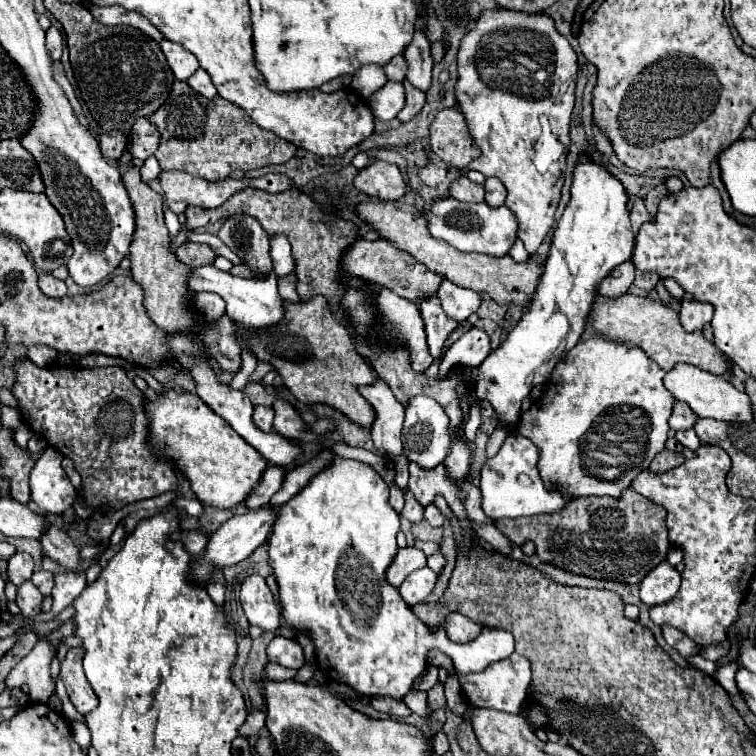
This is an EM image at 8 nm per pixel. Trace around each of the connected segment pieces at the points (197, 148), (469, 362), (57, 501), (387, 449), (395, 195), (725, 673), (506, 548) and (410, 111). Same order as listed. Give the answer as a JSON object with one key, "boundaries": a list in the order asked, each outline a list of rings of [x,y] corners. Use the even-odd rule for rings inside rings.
{"boundaries":[[[[180,80],[174,82],[168,100],[154,114],[150,114],[148,120],[160,132],[160,146],[154,152],[154,156],[162,170],[180,170],[180,172],[188,172],[192,176],[206,178],[206,180],[222,180],[222,178],[228,178],[228,174],[234,170],[248,172],[248,170],[270,166],[270,164],[282,164],[282,162],[288,162],[296,154],[294,144],[282,140],[270,130],[260,128],[240,106],[220,96],[212,100],[198,96],[198,92],[194,92],[186,82],[180,82]]],[[[472,328],[448,348],[448,352],[446,352],[446,356],[444,356],[442,364],[440,364],[438,374],[440,374],[440,378],[444,378],[448,368],[452,368],[456,364],[466,364],[466,366],[478,368],[488,354],[490,354],[488,334],[484,330]]],[[[54,450],[42,452],[30,474],[32,500],[46,514],[62,514],[76,500],[76,488],[70,484],[60,466],[62,454]]],[[[376,378],[372,384],[360,386],[358,392],[372,404],[376,418],[372,424],[372,440],[378,452],[384,456],[400,456],[404,452],[400,430],[404,422],[404,406],[394,398],[390,386]]],[[[372,162],[368,168],[362,168],[354,180],[354,186],[368,194],[370,198],[382,200],[400,200],[406,194],[406,182],[396,164]]],[[[732,660],[732,662],[726,662],[726,664],[718,666],[716,672],[714,672],[714,680],[716,680],[726,692],[730,692],[730,694],[738,694],[738,688],[736,688],[736,684],[734,684],[734,674],[736,674],[736,670],[738,670],[738,664]]],[[[472,522],[472,530],[478,538],[484,538],[496,552],[508,556],[512,552],[512,542],[494,526],[494,524],[474,524]]],[[[404,82],[404,88],[406,88],[406,106],[398,114],[400,122],[412,120],[424,106],[424,92],[422,90],[414,88],[410,82]]]]}

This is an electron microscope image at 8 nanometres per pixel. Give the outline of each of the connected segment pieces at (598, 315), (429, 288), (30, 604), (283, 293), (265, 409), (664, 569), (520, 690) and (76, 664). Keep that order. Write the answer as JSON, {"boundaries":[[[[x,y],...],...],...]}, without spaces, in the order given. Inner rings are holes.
{"boundaries":[[[[632,294],[614,298],[614,300],[596,296],[594,304],[592,304],[590,320],[592,320],[592,326],[596,328],[596,332],[600,332],[602,336],[606,336],[614,342],[642,348],[648,354],[648,358],[652,358],[666,372],[672,370],[678,362],[690,362],[698,368],[704,368],[706,372],[718,374],[718,376],[726,374],[730,368],[728,358],[724,354],[720,354],[712,342],[704,340],[702,332],[686,332],[682,328],[680,314],[676,312],[676,308],[672,308],[660,300],[640,298],[640,296],[632,296]]],[[[356,240],[340,258],[340,272],[348,274],[348,276],[362,276],[370,282],[376,282],[376,284],[382,284],[386,288],[390,288],[392,292],[396,292],[398,296],[402,298],[408,298],[412,302],[418,302],[418,300],[424,300],[424,298],[430,298],[438,292],[444,276],[438,276],[430,270],[426,270],[422,264],[418,264],[418,260],[414,260],[410,254],[394,248],[392,244],[388,242],[382,242],[382,240],[374,240],[374,242],[368,242],[368,240]]],[[[24,582],[22,586],[18,586],[16,604],[22,610],[22,616],[26,616],[26,618],[36,616],[40,612],[40,602],[42,602],[42,594],[32,582]]],[[[292,272],[288,276],[283,278],[277,278],[278,281],[278,291],[283,300],[288,302],[298,302],[300,300],[296,292],[296,276]]],[[[256,406],[252,420],[256,424],[256,428],[260,428],[262,432],[270,432],[272,430],[272,420],[274,420],[274,410],[270,406]]],[[[666,560],[658,564],[640,582],[640,600],[646,606],[658,606],[674,598],[680,588],[680,574]]],[[[514,652],[510,658],[490,664],[484,672],[458,676],[458,682],[460,682],[468,702],[472,706],[502,710],[502,712],[510,712],[510,714],[520,714],[526,706],[526,700],[528,700],[526,696],[528,696],[528,690],[530,690],[530,662],[524,656]],[[476,700],[480,700],[480,702],[476,702]],[[492,700],[496,700],[496,702],[492,702]]],[[[70,648],[60,664],[60,676],[74,708],[80,714],[88,714],[98,704],[98,698],[94,696],[94,690],[90,688],[84,676],[82,656],[84,656],[84,648]]]]}

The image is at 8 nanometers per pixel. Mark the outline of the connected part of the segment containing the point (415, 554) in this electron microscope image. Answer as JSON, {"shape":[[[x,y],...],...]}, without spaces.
{"shape":[[[400,548],[398,554],[394,556],[392,564],[386,570],[386,580],[388,580],[388,584],[402,584],[410,572],[424,568],[424,566],[426,566],[426,556],[422,550]]]}

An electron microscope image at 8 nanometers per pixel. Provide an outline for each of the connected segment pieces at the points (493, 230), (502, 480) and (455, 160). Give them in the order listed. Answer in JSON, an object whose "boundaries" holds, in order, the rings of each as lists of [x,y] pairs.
{"boundaries":[[[[436,200],[430,208],[428,216],[428,228],[434,238],[446,240],[450,246],[462,252],[480,252],[490,256],[506,256],[510,246],[516,240],[518,222],[514,220],[514,212],[510,212],[506,206],[490,208],[488,204],[462,204],[458,200]]],[[[510,432],[504,440],[500,452],[486,460],[480,472],[480,494],[482,494],[482,510],[488,518],[520,518],[520,516],[534,516],[556,512],[564,508],[566,500],[556,490],[546,490],[538,472],[538,448],[530,444],[522,434]]],[[[458,108],[438,112],[430,124],[430,148],[446,164],[464,170],[470,160],[480,156],[480,148],[466,132],[464,116]]]]}

